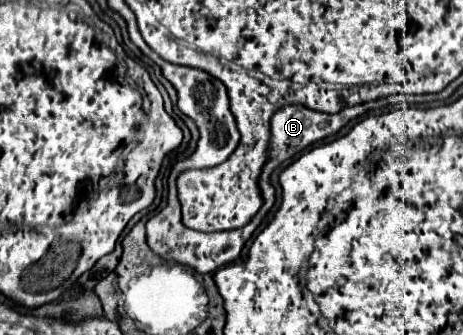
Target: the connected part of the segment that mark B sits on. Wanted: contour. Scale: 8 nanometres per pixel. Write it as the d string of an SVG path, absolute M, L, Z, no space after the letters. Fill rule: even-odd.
M398 94L381 98L374 101L368 101L368 103L360 103L360 105L352 105L352 107L346 107L342 109L340 113L334 113L334 115L328 115L328 113L318 113L318 111L312 111L312 109L306 109L304 105L286 105L282 109L278 109L272 119L270 119L270 157L268 157L268 163L264 163L264 171L260 173L260 193L264 193L264 205L268 205L268 211L270 207L274 205L274 187L270 185L270 173L284 161L284 159L290 159L292 155L296 155L298 151L306 149L308 145L328 137L328 135L334 135L338 133L348 121L352 121L354 117L358 115L364 115L372 109L380 109L380 107L386 107L390 104L396 104L398 102L406 102L406 95Z

